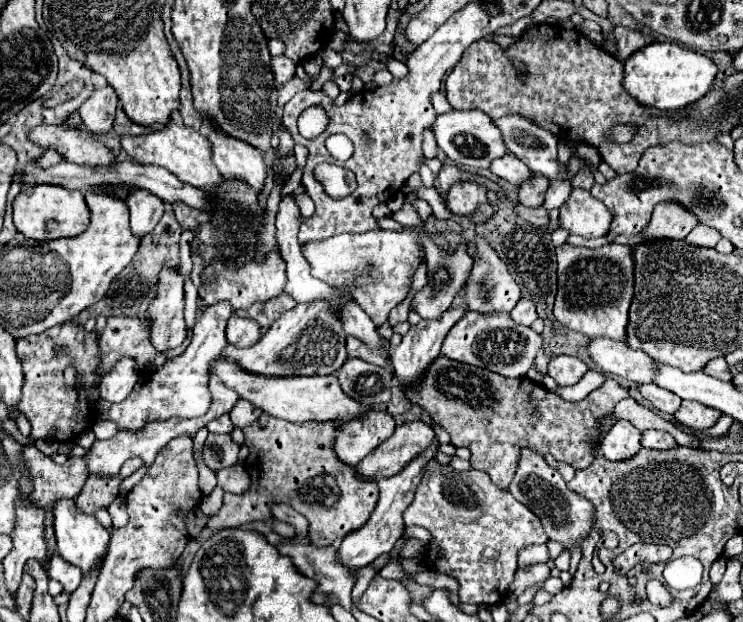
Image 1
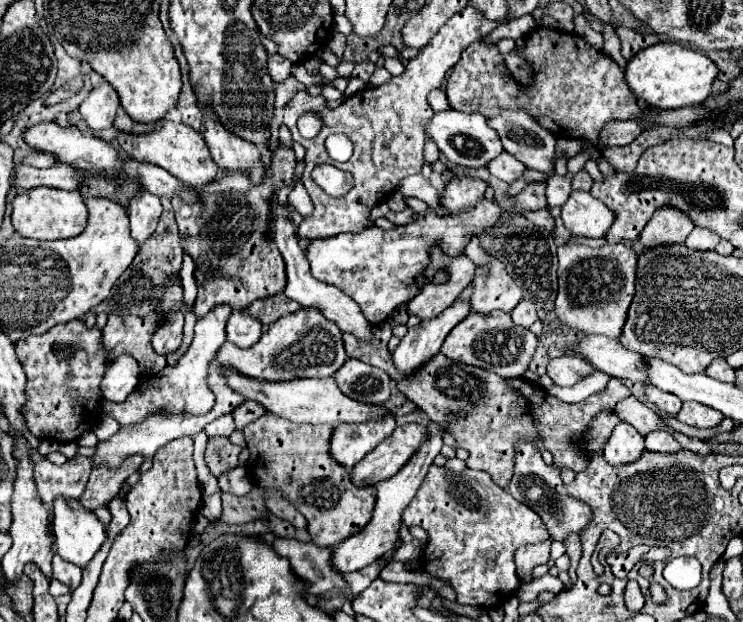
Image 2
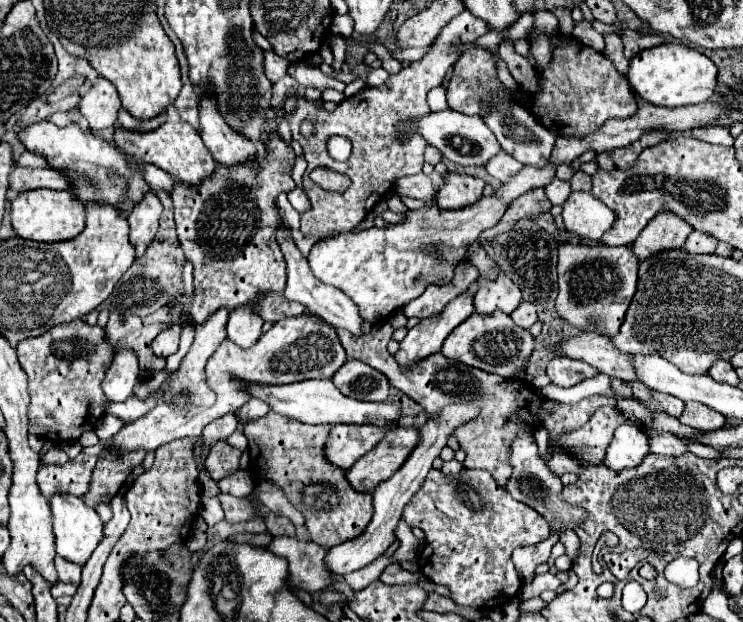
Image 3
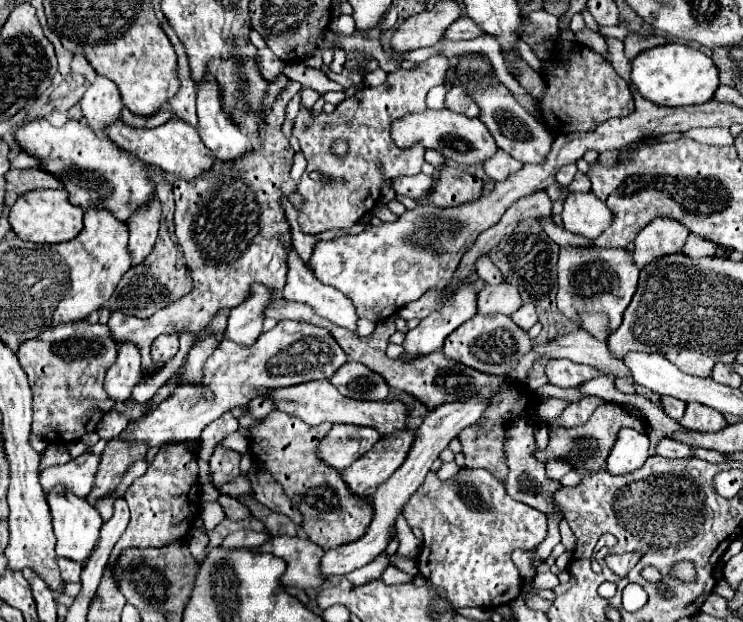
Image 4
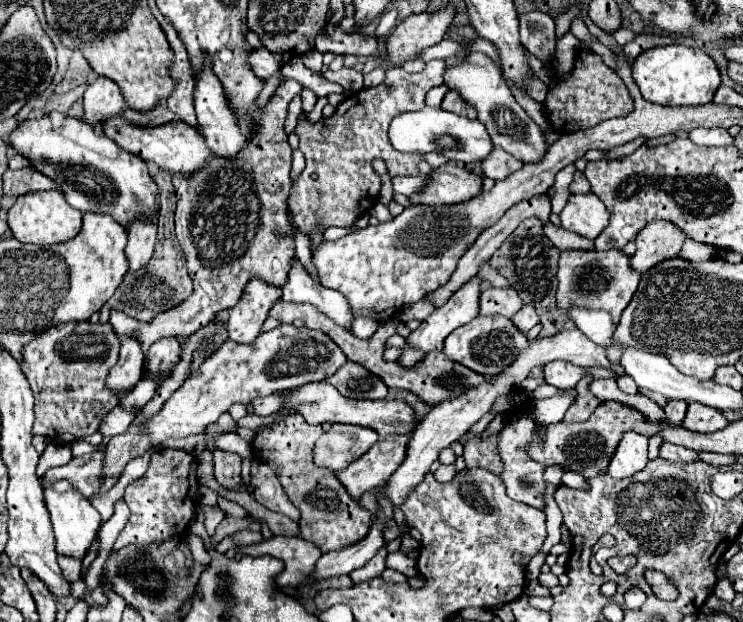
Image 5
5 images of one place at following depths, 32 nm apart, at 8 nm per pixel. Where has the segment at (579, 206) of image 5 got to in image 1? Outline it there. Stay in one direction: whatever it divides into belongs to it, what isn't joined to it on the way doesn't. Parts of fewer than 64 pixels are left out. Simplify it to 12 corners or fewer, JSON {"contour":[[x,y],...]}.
{"contour":[[588,190],[560,206],[560,226],[582,238],[608,234],[612,216]]}

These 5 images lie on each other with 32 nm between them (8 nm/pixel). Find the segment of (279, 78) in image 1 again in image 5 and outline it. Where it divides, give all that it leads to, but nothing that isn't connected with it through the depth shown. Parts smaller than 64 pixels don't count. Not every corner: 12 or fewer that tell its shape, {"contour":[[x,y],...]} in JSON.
{"contour":[[256,48],[252,68],[256,76],[266,78],[278,74],[282,64],[274,60],[266,48]]}

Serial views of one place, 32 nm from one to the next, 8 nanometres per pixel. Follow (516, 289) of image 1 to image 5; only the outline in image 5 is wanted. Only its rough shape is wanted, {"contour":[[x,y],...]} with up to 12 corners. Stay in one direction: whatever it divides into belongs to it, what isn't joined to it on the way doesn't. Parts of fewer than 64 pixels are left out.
{"contour":[[488,288],[480,314],[514,316],[522,308],[518,292]]}

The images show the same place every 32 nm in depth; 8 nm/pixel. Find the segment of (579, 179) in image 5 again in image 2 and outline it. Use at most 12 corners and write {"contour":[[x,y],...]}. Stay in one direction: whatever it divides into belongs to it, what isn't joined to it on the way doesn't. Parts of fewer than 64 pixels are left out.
{"contour":[[584,168],[572,178],[574,190],[590,190],[594,180]]}

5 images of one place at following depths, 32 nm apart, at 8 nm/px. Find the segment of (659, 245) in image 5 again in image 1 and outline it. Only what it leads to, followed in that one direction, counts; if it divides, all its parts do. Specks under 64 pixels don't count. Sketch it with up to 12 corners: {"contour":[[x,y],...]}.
{"contour":[[660,202],[642,240],[682,240],[698,218],[680,202]]}

